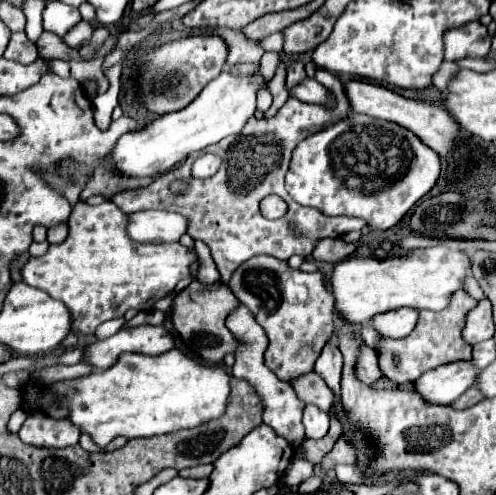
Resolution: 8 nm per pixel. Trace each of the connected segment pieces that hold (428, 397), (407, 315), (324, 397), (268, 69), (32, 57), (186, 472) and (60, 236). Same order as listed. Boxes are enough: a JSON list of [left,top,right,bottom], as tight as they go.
[[415,361,479,405],[373,309,417,339],[291,373,337,413],[261,51,281,79],[5,32,39,63],[179,465,213,479],[47,225,67,245]]

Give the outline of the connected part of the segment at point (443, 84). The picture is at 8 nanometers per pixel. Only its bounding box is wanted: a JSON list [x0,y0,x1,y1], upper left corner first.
[435,61,459,91]

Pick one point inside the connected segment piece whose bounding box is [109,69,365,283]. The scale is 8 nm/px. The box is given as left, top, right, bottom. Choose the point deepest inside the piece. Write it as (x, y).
(223, 210)

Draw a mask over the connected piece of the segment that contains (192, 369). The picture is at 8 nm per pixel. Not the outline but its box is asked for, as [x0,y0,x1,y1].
[45,349,231,447]

